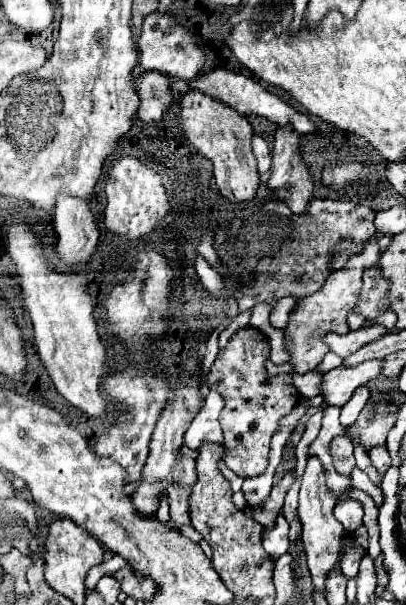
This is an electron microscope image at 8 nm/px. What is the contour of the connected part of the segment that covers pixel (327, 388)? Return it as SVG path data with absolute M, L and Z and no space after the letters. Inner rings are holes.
M370 359L356 367L338 367L322 375L320 395L326 405L342 407L352 397L358 385L366 385L368 381L382 375L384 359Z

